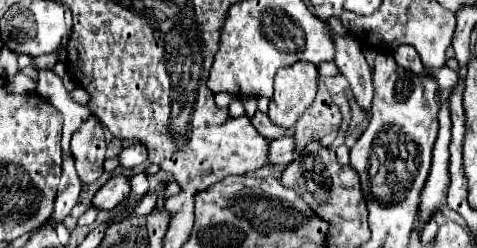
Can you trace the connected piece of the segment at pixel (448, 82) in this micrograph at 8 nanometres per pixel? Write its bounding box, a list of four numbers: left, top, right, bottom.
[427,66,458,106]

